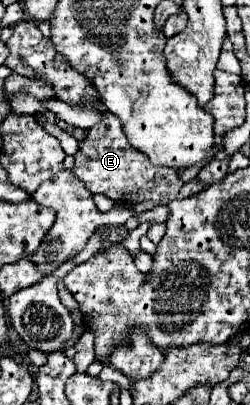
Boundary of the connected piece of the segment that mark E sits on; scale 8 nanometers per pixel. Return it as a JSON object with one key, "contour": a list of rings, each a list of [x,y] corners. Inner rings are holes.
{"contour":[[[108,113],[98,125],[88,129],[88,135],[80,143],[80,149],[74,157],[74,175],[84,181],[86,189],[90,189],[92,193],[104,193],[112,201],[122,205],[134,205],[146,199],[154,201],[156,205],[168,205],[178,197],[178,191],[182,187],[180,171],[152,165],[144,153],[138,153],[138,149],[128,143],[118,117],[114,117],[112,113]]]}

